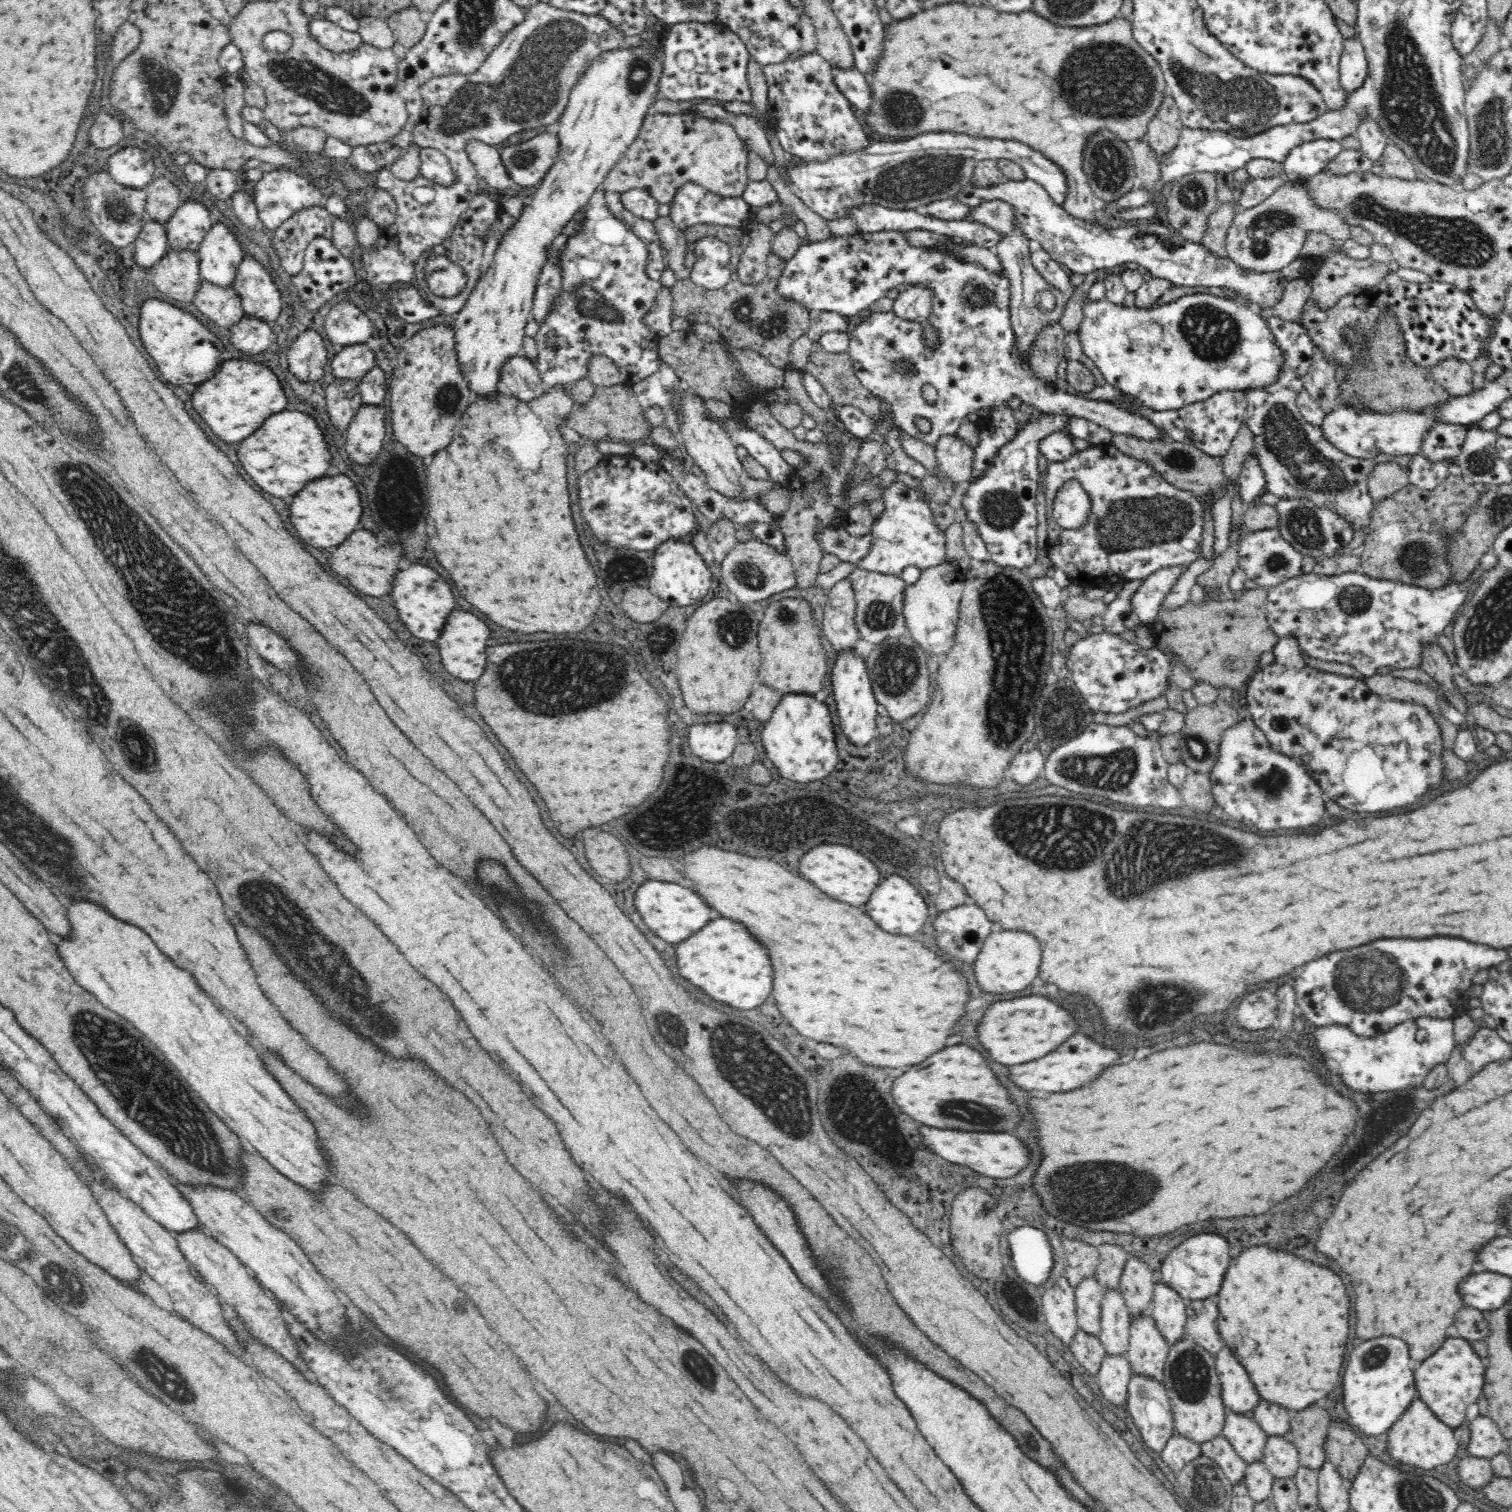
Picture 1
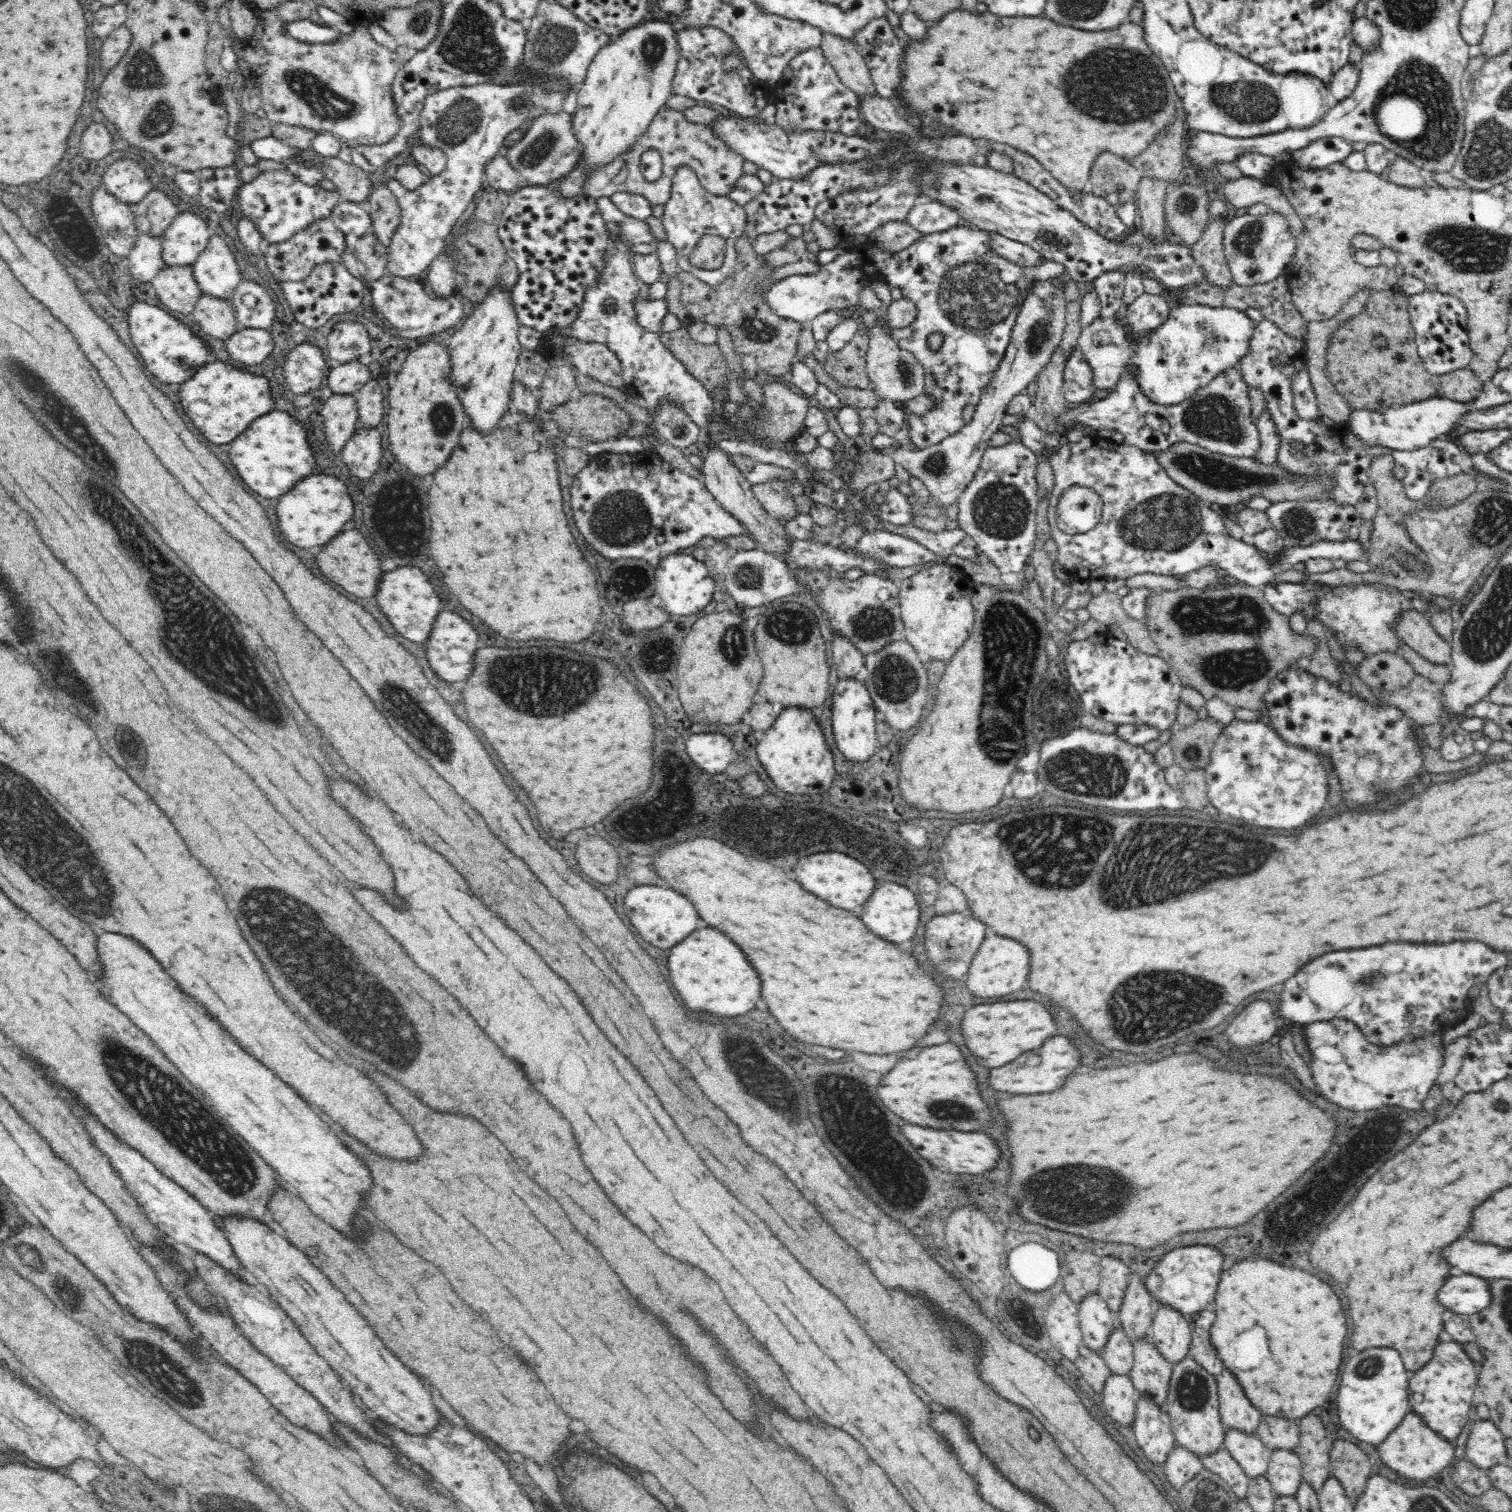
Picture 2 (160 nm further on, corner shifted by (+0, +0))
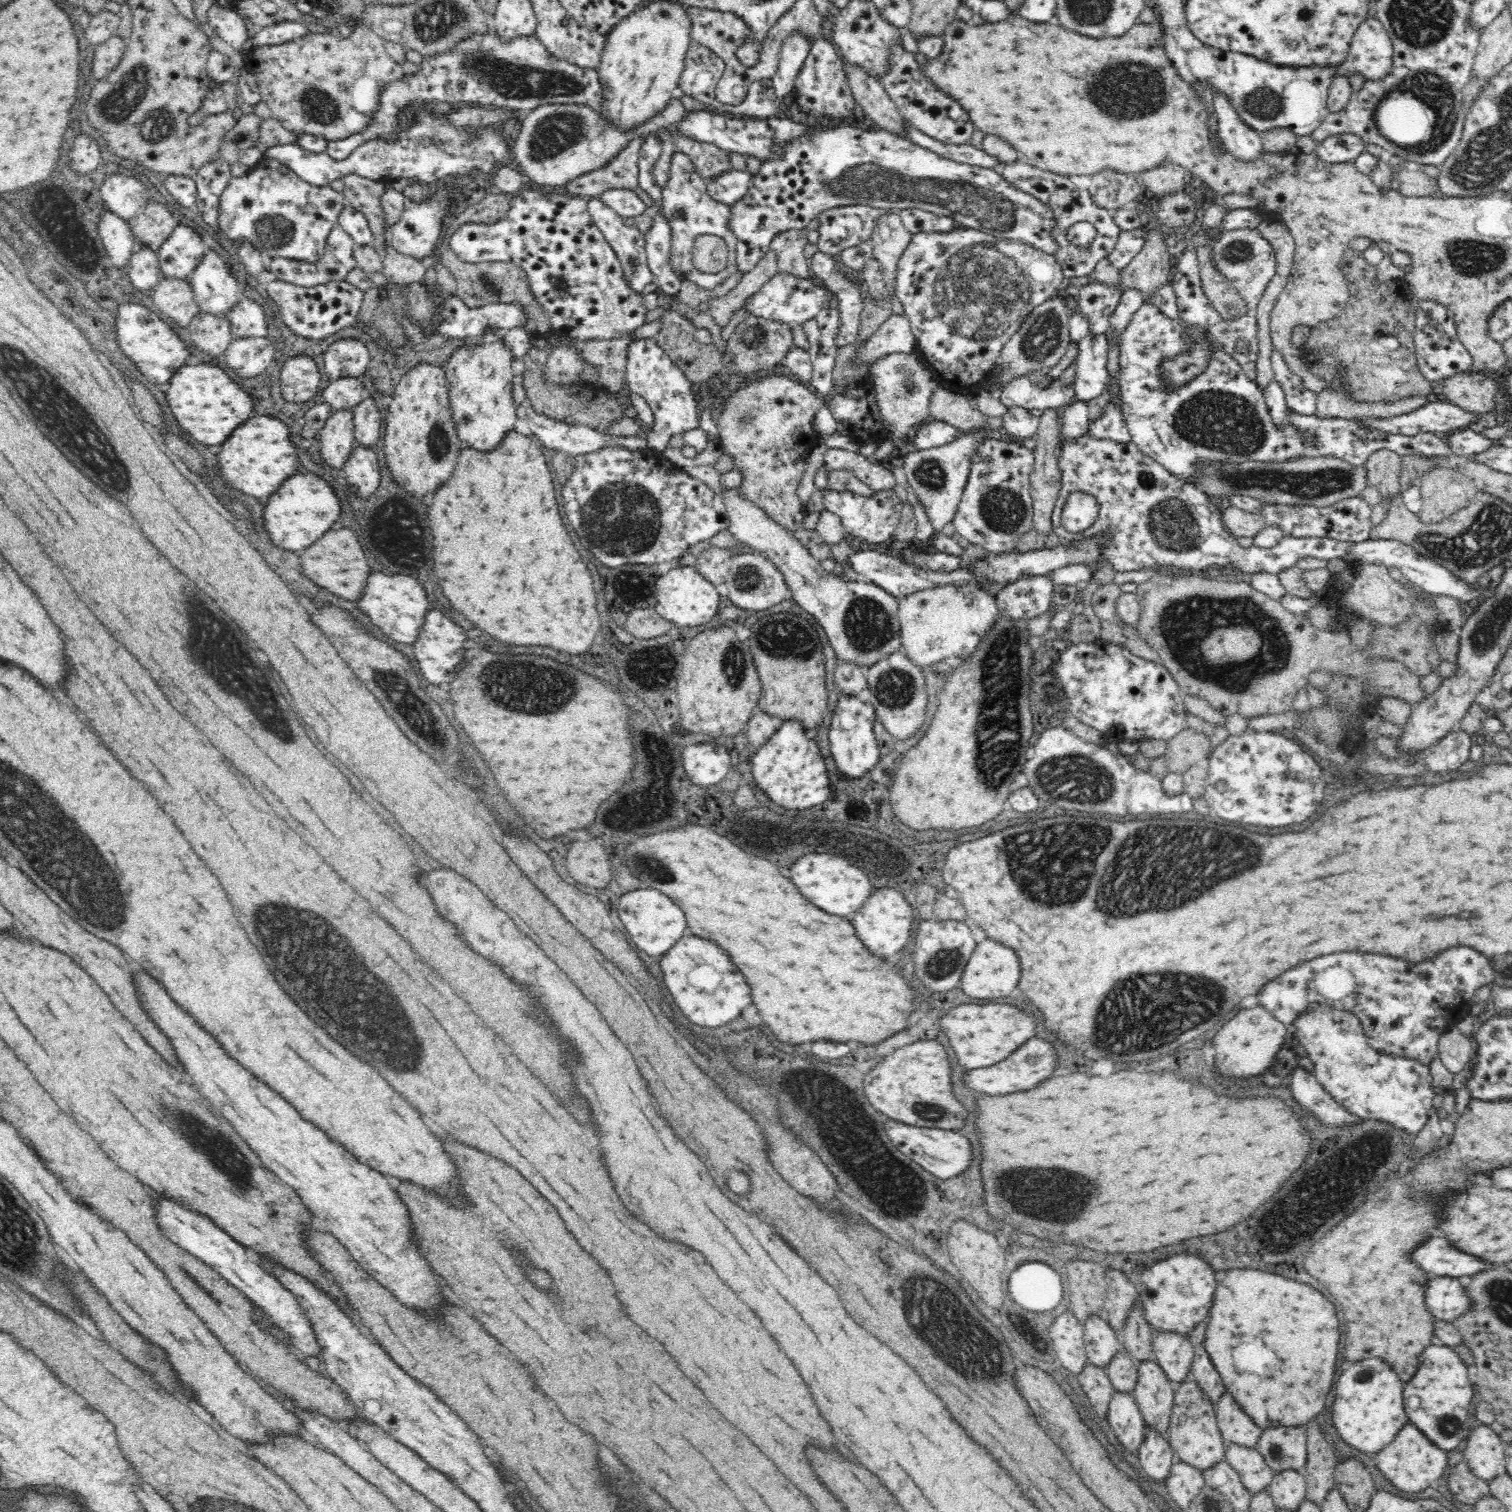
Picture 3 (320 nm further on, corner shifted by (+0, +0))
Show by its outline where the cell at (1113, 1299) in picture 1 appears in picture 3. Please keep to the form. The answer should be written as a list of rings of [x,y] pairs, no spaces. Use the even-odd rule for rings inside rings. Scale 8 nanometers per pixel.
[[[1126,1349],[1118,1351],[1105,1369],[1115,1391],[1132,1394],[1137,1383],[1138,1364]]]

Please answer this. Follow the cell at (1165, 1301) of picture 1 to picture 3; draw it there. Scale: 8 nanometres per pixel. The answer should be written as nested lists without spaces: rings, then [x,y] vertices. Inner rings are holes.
[[[1156,1332],[1153,1337],[1153,1352],[1158,1367],[1174,1386],[1178,1387],[1188,1379],[1194,1358],[1192,1343],[1188,1338],[1176,1333]]]

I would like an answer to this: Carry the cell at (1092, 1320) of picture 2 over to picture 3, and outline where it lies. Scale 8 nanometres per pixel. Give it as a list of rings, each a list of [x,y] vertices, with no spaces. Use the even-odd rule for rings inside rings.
[[[1106,1316],[1090,1317],[1083,1327],[1088,1364],[1105,1369],[1114,1355],[1122,1350],[1117,1333],[1108,1325]]]

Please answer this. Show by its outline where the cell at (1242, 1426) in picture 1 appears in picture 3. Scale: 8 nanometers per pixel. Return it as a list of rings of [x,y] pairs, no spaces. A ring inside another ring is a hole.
[[[1227,1445],[1225,1460],[1238,1473],[1240,1481],[1252,1495],[1268,1490],[1269,1484],[1274,1480],[1274,1472],[1256,1448]]]

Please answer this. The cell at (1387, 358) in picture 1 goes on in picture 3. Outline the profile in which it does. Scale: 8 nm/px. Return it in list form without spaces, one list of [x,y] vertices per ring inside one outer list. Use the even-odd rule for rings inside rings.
[[[1372,280],[1368,294],[1356,294],[1356,300],[1344,307],[1333,319],[1319,323],[1310,332],[1302,346],[1301,358],[1306,361],[1309,371],[1321,378],[1336,378],[1336,366],[1347,370],[1345,384],[1358,401],[1366,403],[1392,403],[1410,396],[1427,396],[1432,392],[1431,381],[1422,378],[1415,355],[1415,303],[1413,294],[1404,280],[1378,284]],[[1376,333],[1395,336],[1400,346],[1387,355],[1376,355]]]

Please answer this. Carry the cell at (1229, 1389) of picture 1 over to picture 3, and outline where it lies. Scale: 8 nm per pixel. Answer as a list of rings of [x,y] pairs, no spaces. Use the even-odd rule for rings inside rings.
[[[1226,1392],[1214,1407],[1217,1425],[1226,1445],[1256,1448],[1263,1428],[1258,1428]]]

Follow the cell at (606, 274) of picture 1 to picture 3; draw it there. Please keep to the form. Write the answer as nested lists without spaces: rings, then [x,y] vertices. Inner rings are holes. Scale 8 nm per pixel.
[[[653,337],[632,341],[627,350],[626,387],[642,396],[654,413],[654,428],[647,434],[647,446],[663,451],[675,434],[685,433],[699,426],[698,408],[694,400],[692,382],[684,376],[680,367],[664,353]]]

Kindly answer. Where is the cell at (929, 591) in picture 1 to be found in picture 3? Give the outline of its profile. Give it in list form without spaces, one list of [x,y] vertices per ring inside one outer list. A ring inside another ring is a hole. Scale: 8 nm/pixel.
[[[954,585],[934,587],[926,589],[906,598],[899,599],[898,618],[901,626],[901,646],[912,663],[919,667],[932,666],[936,662],[942,662],[952,656],[968,656],[972,654],[982,639],[988,636],[987,632],[1000,616],[996,605],[995,597],[991,596],[980,585],[964,585],[954,587]]]

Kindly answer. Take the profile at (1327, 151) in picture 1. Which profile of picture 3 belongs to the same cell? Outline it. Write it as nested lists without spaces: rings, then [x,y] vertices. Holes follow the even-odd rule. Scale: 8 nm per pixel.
[[[1345,133],[1326,138],[1318,143],[1315,155],[1330,164],[1353,162],[1367,151],[1367,145],[1356,134]]]

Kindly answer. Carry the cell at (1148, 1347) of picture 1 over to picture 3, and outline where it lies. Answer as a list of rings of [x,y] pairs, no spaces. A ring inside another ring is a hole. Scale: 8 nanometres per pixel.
[[[1144,1361],[1138,1364],[1138,1378],[1132,1395],[1145,1425],[1164,1438],[1171,1419],[1175,1391],[1176,1386],[1168,1380],[1157,1362]]]

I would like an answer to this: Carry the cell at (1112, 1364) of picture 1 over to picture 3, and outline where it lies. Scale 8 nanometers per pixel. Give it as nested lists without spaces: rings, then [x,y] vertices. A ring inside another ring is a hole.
[[[1115,1391],[1109,1404],[1107,1418],[1118,1442],[1137,1459],[1140,1445],[1148,1430],[1133,1395]]]

